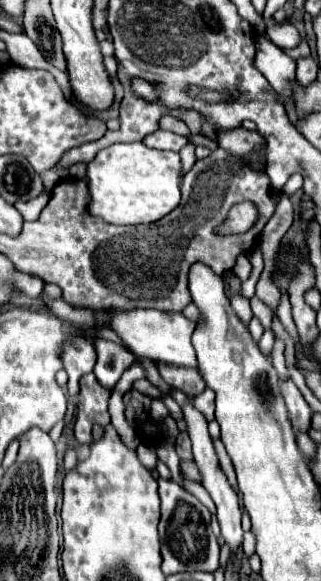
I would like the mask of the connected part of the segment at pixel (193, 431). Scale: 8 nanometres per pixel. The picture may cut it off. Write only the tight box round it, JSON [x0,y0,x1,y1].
[181,396,243,550]

